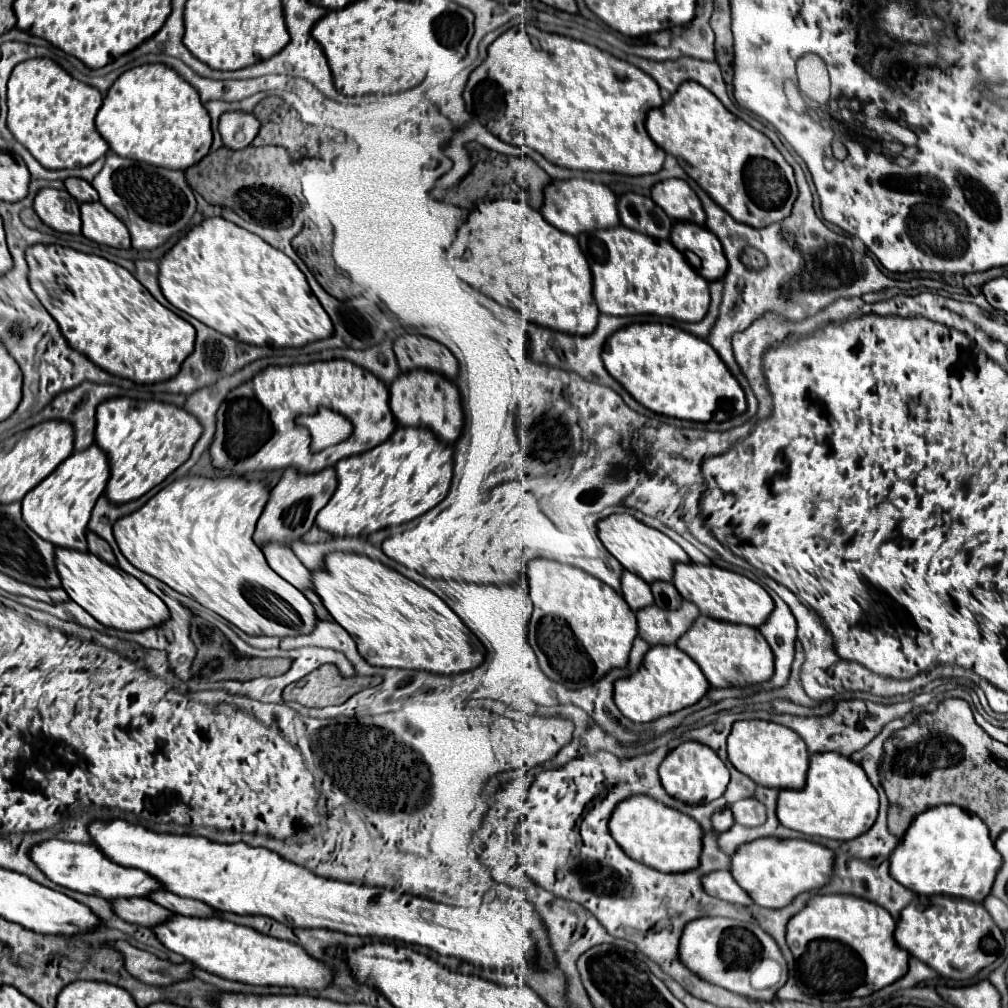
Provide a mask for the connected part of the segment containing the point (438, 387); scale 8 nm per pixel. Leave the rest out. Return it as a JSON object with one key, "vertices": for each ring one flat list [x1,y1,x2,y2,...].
{"vertices":[[411,370,411,372,401,374,397,382,393,382,389,386,389,392,391,392,389,404,399,426,429,428,433,434,437,434,441,442,449,446,453,446,459,440,463,432,463,424,465,424,465,414,461,406,461,394,455,382,451,382,449,378,443,378,437,372]]}

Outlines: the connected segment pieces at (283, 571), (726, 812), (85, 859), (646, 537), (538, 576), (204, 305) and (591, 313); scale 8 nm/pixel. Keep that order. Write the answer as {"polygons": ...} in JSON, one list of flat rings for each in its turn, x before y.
{"polygons":[[[267,542,261,546,269,566,285,578,289,584,299,588,301,592,311,588,311,572,303,566,303,562,295,556,295,552,287,544,277,544,277,542]],[[723,808,723,810,715,812,715,814,711,816,711,824,713,824,713,830,715,830,717,834,729,830,729,828,735,824,735,822,733,822,733,816,731,816,731,810,729,810,729,808]],[[55,838,53,840,43,840,29,850,29,858,51,882,55,882,63,888,75,890,75,892,95,894,95,896,101,896,101,898,107,898,107,900,133,898,133,896,143,898,153,890,161,890,161,884,155,878,151,878,149,874,145,874,137,868,123,868,123,866,111,862,93,844,63,842,63,840,55,840]],[[613,514,613,516,599,520,597,522,597,536,599,536,601,544,623,564,625,570,641,576,647,584,651,584,655,580,671,582,673,566,677,562,691,562,687,552,677,542,673,542,663,532,639,522,631,514]],[[531,560,527,576,533,600,527,640,547,678,577,690,601,680,611,668,627,664,637,620,623,596,585,570,555,560]],[[219,216,205,218,199,226,191,228,177,240,177,244,159,260,157,280,163,296,175,308,239,342,271,348,297,348,323,340,333,332,329,316,325,316,317,298,309,294,309,286,301,270,281,250,273,248,257,234,251,234]],[[479,202,459,226,455,240,445,250,445,260,457,278,501,306,515,308,533,324,567,334,591,334,597,326,599,310,593,302,589,264,577,238,545,222,545,218,525,202]]]}

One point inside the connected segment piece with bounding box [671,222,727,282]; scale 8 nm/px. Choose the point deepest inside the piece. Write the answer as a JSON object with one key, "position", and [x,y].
{"position":[684,235]}

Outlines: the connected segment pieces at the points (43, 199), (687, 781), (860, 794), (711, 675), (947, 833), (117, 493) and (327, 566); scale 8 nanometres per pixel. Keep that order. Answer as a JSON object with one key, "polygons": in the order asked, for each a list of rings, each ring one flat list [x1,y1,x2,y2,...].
{"polygons":[[[43,188,33,200,33,210,49,228,57,232,81,232,79,204,73,196,67,194,67,190]],[[683,742,675,750,671,750,659,766,659,776,667,794,687,804,711,802,723,796,729,784,729,770,723,760,709,746,697,742]],[[811,754,807,784,801,790,781,790,777,818,785,828,831,840,853,840,873,826,879,810,879,794,865,770,841,754]],[[699,616,693,622,693,626,677,640,677,648,681,648,699,664,713,688,731,688,765,682,773,674,773,652,769,650,769,644,765,642,763,634,751,626]],[[945,804,917,814,889,856,893,878,915,894,949,894,971,902,983,902,991,892,993,878,1001,866,1001,854,995,850,987,826,959,806]],[[125,396,101,402,97,408,95,444,107,454,111,466,111,478,107,482,105,496,115,504,141,498,191,456,191,450,201,434,201,422,175,404,133,400]],[[333,552,325,558,323,568,313,572,313,590,373,666,459,674,485,660,485,646,441,598,377,560,353,552]]]}

